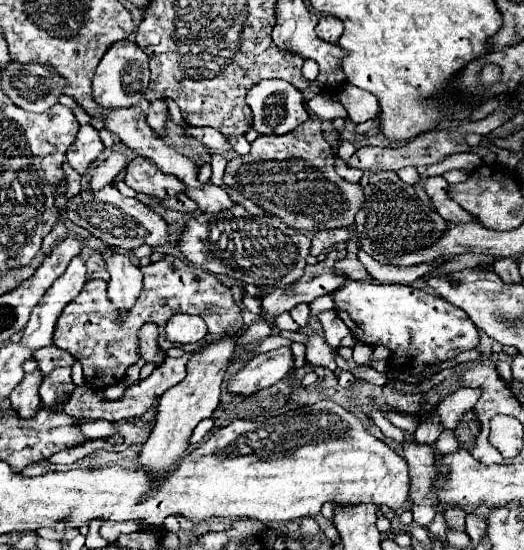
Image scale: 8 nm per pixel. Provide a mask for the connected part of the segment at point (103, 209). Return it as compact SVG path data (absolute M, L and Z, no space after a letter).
M106 185L100 191L92 191L88 187L82 189L76 197L68 199L66 215L74 225L80 225L90 235L102 239L110 247L122 247L126 251L134 251L140 245L158 247L168 241L166 221L138 199L124 197L114 185Z

